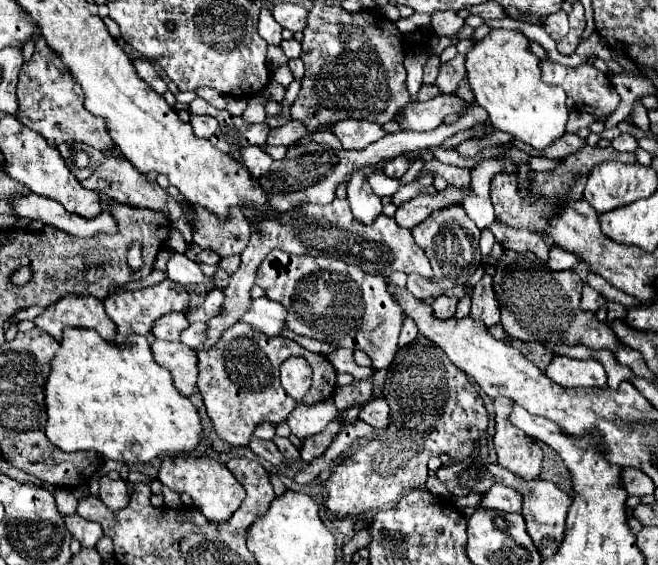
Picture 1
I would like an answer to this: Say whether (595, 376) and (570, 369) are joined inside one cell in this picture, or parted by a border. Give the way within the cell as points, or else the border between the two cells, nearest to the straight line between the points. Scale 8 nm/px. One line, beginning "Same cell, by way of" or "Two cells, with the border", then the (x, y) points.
Same cell, by way of (596, 371)

